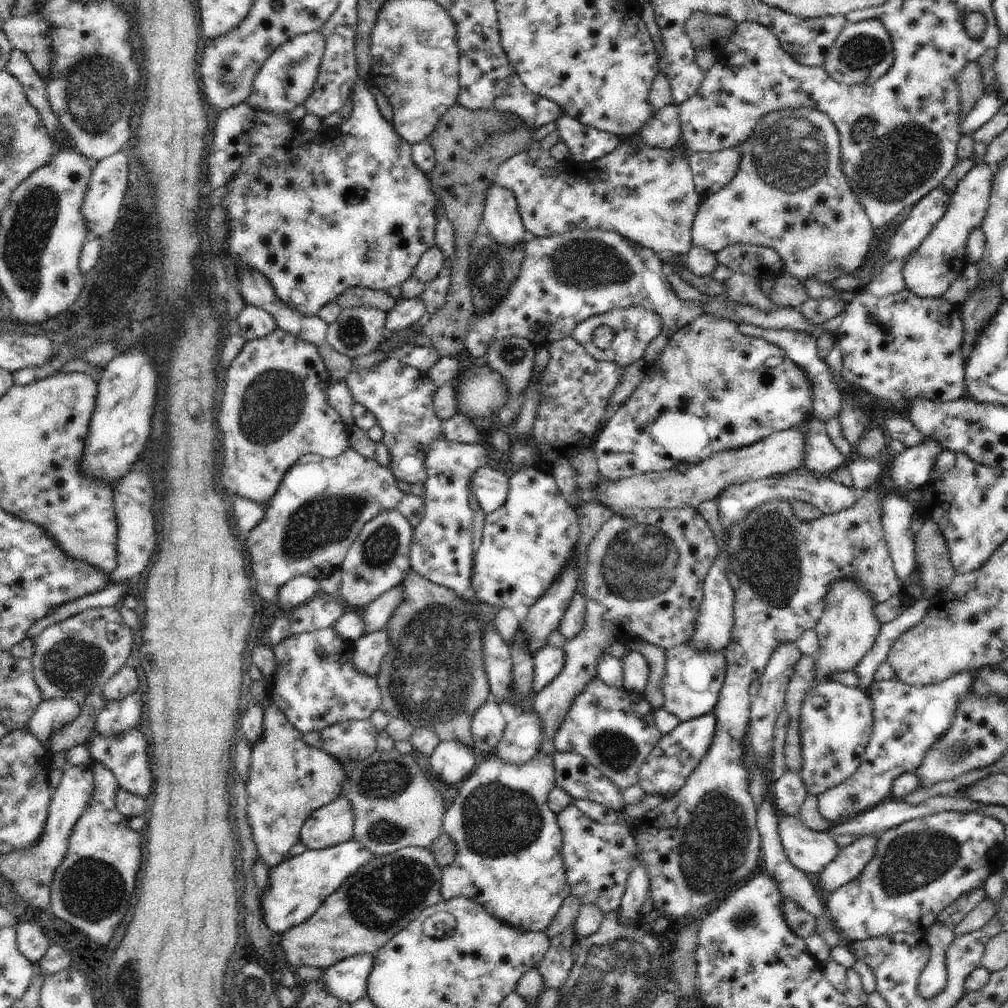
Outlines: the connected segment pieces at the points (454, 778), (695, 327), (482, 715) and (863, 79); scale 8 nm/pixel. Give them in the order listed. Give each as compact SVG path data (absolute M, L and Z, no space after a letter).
M440 741L430 756L430 772L446 788L454 787L475 770L478 764L475 754L474 749L460 741Z
M703 312L700 316L686 324L686 326L679 328L674 334L668 336L668 343L662 353L646 365L642 382L638 384L636 390L628 397L628 400L597 434L594 451L599 474L604 475L606 479L615 481L642 473L670 471L676 468L676 465L680 462L697 465L715 454L752 446L775 432L798 428L812 414L813 398L813 392L804 370L785 355L783 348L764 340L762 337L749 337L742 334L739 324L732 319Z
M487 700L475 713L471 733L476 751L493 753L507 727L500 705Z
M864 19L858 23L847 23L829 48L822 67L836 82L848 86L870 86L888 72L893 60L891 36L884 24L878 19Z

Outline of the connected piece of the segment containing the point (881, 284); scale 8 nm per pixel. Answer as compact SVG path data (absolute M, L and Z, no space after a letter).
M912 254L898 260L894 259L886 264L884 270L869 284L860 287L859 291L868 292L878 298L902 292L907 287L903 277L903 266L911 256Z

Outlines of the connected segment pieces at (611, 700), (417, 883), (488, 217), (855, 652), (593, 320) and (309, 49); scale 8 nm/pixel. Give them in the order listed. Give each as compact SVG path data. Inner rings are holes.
M597 676L576 696L555 736L560 752L581 754L589 765L595 766L621 790L639 781L639 770L663 735L650 712L638 714L640 702L620 702L624 692L609 687Z
M406 847L389 855L374 857L348 876L308 920L281 936L280 946L284 950L286 960L297 968L315 966L325 970L354 955L362 953L374 955L395 934L416 920L423 910L442 902L442 873L443 869L438 866L429 847Z
M492 182L487 188L481 224L486 234L506 246L525 243L517 198L509 188Z
M836 581L825 596L825 609L816 623L819 634L819 649L813 654L814 686L833 680L834 674L853 671L864 655L874 646L876 637L882 634L873 608L875 601L857 581Z
M643 306L628 307L627 309L612 309L604 314L590 317L584 322L581 322L572 332L576 342L579 342L584 350L599 361L608 361L619 364L622 368L630 366L633 362L640 360L644 356L644 350L656 336L663 332L663 318L653 310L648 310ZM598 326L610 326L613 330L613 341L609 348L600 349L592 341L592 334Z
M320 31L304 33L281 44L257 72L252 92L245 101L256 111L273 115L290 113L312 94L325 46L325 38Z

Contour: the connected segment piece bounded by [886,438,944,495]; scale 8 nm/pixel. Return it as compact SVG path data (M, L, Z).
M928 438L922 444L904 449L894 459L892 467L886 470L894 483L893 488L900 495L919 489L928 480L935 460L942 451L941 445Z

